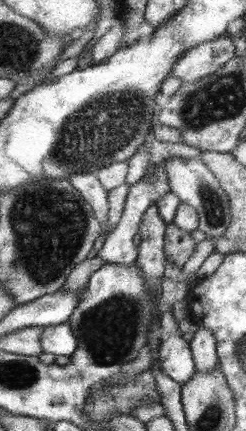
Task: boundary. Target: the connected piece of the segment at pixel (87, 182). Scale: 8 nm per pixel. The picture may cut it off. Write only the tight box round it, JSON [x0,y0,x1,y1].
[67,172,111,237]

